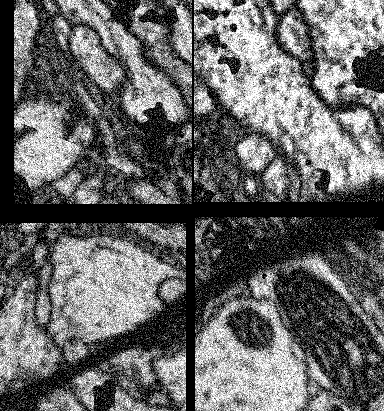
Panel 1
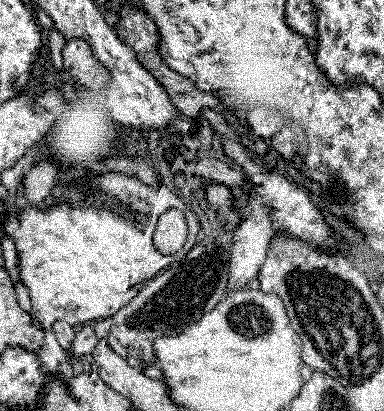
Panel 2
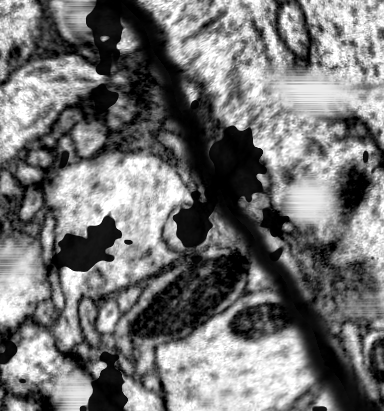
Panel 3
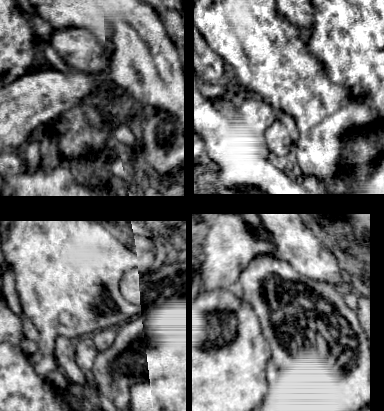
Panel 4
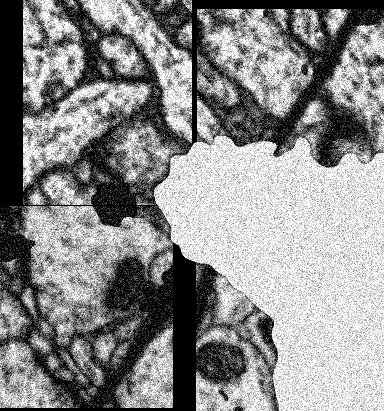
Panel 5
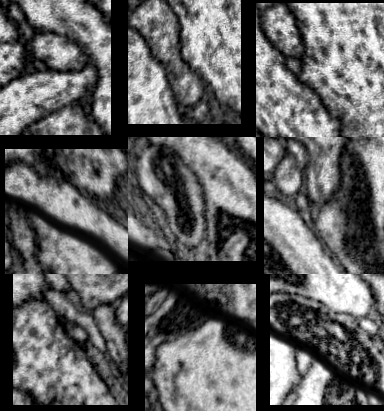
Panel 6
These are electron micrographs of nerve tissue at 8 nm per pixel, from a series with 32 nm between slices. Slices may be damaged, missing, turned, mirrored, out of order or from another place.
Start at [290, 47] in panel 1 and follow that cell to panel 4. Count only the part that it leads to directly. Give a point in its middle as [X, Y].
[293, 2]

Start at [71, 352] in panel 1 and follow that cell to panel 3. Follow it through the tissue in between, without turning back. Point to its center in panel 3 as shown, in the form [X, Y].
[88, 311]

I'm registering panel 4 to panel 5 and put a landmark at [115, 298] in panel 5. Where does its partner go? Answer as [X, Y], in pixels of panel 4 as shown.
[92, 310]

